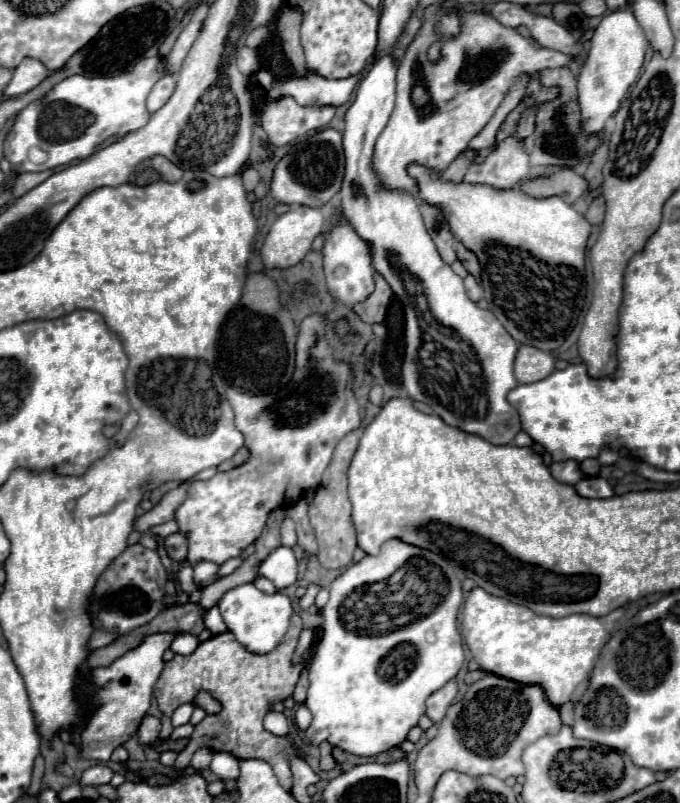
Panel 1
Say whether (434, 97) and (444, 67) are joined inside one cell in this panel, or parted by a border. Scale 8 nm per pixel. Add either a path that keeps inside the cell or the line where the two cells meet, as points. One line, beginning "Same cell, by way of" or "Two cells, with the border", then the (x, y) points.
Same cell, by way of (436, 90)

